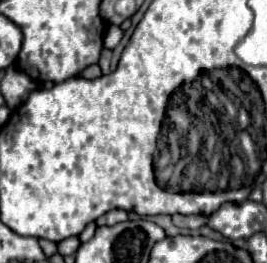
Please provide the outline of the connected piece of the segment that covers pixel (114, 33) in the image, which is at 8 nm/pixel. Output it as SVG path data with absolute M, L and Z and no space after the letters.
M107 26L105 38L103 38L103 48L113 50L113 48L119 44L121 36L123 36L123 32L121 32L121 28L119 28L119 26Z

